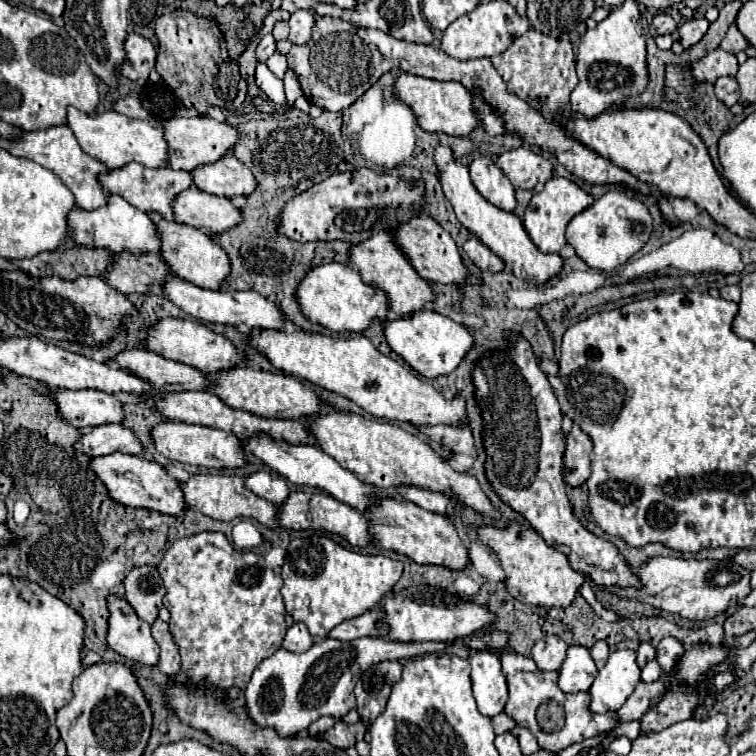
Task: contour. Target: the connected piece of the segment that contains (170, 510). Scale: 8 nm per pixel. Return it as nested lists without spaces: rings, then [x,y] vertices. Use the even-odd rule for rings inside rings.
[[[109,454],[109,456],[99,456],[91,460],[93,472],[101,478],[101,482],[107,486],[109,496],[113,496],[117,502],[131,506],[131,508],[147,508],[147,510],[157,510],[161,514],[169,516],[183,516],[187,510],[185,494],[181,490],[181,484],[177,478],[169,476],[169,472],[159,466],[153,460],[147,460],[145,456],[131,456],[131,454]]]

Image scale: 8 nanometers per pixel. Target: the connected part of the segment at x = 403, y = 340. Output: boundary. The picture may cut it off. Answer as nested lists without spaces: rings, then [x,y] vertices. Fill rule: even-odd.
[[[421,310],[415,312],[409,318],[397,318],[397,320],[385,320],[385,338],[393,352],[403,356],[403,360],[417,370],[425,378],[439,378],[451,374],[461,360],[467,356],[471,348],[475,348],[473,334],[459,322],[453,322],[453,318],[443,316],[439,312]]]

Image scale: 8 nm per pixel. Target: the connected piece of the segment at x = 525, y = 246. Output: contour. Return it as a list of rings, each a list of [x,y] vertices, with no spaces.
[[[439,144],[435,150],[433,150],[433,160],[437,164],[437,170],[439,170],[439,180],[441,180],[441,186],[443,186],[443,194],[445,198],[451,202],[455,214],[457,214],[457,220],[471,232],[475,234],[487,248],[491,248],[497,256],[501,256],[507,264],[507,268],[517,276],[517,278],[523,278],[527,280],[529,284],[543,284],[547,282],[551,276],[555,276],[561,266],[563,266],[563,260],[559,254],[545,254],[541,252],[533,240],[529,238],[523,222],[511,214],[511,212],[505,212],[497,206],[493,206],[491,202],[487,202],[479,192],[477,188],[473,186],[471,178],[469,178],[469,168],[461,162],[455,160],[453,156],[453,150],[449,146],[443,146]]]

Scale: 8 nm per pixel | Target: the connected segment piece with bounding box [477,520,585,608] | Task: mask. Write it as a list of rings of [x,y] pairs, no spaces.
[[[527,520],[513,522],[507,528],[483,526],[477,530],[477,534],[497,554],[497,558],[507,574],[507,580],[505,580],[507,592],[513,598],[517,598],[525,604],[535,604],[535,606],[543,606],[543,608],[567,608],[569,604],[575,602],[575,596],[579,594],[581,586],[585,584],[585,576],[575,572],[569,566],[569,560],[563,552],[547,546],[545,540],[541,540],[541,536],[537,536],[537,532],[533,532],[533,528]]]

